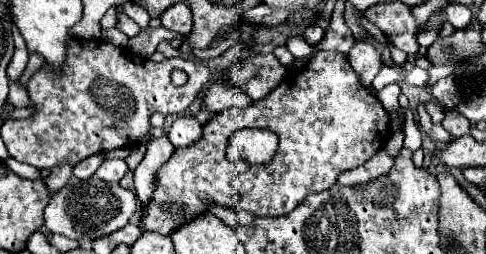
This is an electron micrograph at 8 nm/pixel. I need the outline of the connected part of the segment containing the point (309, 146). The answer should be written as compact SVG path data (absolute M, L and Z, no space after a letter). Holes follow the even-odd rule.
M318 51L300 71L288 73L288 77L264 99L254 101L246 109L230 107L216 113L204 125L204 133L196 143L174 149L172 157L156 171L156 187L142 215L142 231L154 231L164 237L172 235L194 217L210 213L212 205L216 203L236 209L244 201L244 209L252 211L258 217L284 217L294 211L296 205L300 205L310 193L322 193L330 189L340 173L356 169L370 161L386 145L390 135L390 115L376 99L376 95L360 85L360 77L356 77L356 71L348 65L346 55L334 51ZM244 127L270 129L278 133L278 151L270 163L248 165L244 161L228 159L226 149L230 145L230 139L238 129Z

